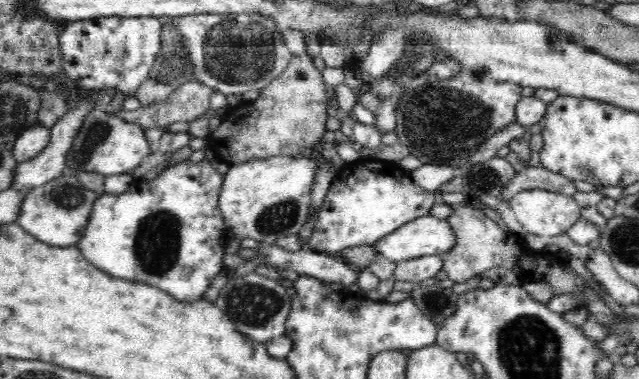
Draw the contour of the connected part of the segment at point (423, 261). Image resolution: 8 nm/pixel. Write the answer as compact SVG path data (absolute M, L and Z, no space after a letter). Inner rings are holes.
M439 254L424 255L396 262L396 265L394 273L396 280L420 283L429 278L435 278L443 269L443 258Z

